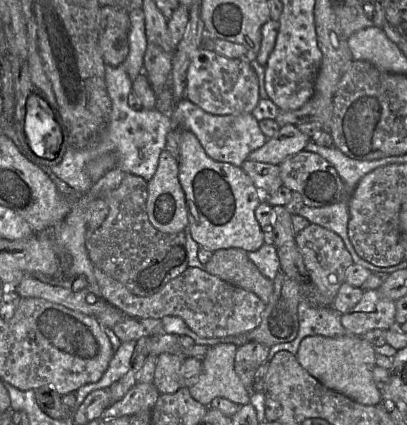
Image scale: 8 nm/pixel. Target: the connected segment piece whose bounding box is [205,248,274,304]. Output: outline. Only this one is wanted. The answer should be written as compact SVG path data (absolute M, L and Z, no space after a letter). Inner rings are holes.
M240 248L219 249L205 264L205 270L230 283L256 294L265 304L273 294L273 280L265 277Z

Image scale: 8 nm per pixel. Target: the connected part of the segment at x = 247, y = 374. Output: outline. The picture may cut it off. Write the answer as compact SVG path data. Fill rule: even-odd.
M250 341L239 346L235 357L235 372L249 393L253 391L253 381L257 369L267 361L270 347Z

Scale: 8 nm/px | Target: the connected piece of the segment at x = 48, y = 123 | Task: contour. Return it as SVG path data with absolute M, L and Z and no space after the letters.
M32 93L27 98L25 134L29 146L37 156L46 159L55 159L55 153L43 152L45 138L50 138L48 134L57 127L56 113L50 104L40 95Z

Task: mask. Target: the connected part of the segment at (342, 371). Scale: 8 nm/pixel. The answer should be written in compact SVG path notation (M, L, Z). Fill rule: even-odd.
M308 336L301 341L296 357L302 367L324 386L362 405L376 406L381 401L382 393L373 378L373 369L376 365L375 347L360 336Z

